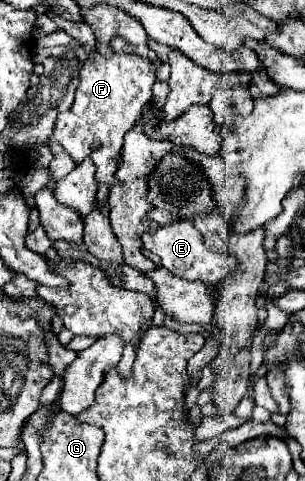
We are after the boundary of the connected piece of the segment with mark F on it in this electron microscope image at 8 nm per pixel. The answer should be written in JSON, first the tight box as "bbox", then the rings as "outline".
{"bbox":[54,39,156,185],"outline":[[[114,39],[114,57],[104,59],[100,53],[94,53],[92,59],[88,59],[88,67],[82,67],[78,75],[80,83],[74,103],[70,111],[60,113],[60,121],[56,121],[54,127],[54,139],[58,139],[72,161],[78,165],[90,157],[98,167],[96,181],[106,185],[114,183],[114,173],[118,169],[116,159],[124,143],[124,133],[140,119],[142,107],[152,99],[152,85],[156,83],[154,63],[144,57],[124,53],[122,49],[126,45],[128,43],[124,39]]]}

